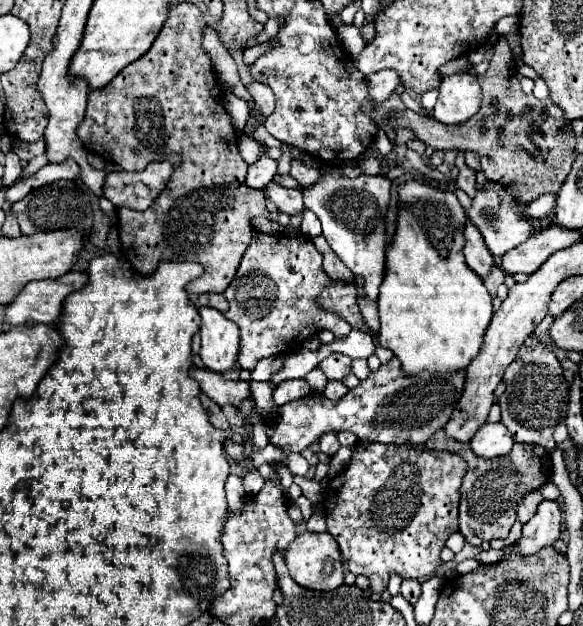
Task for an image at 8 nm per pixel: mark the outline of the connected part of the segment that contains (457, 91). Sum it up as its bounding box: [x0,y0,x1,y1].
[436,73,482,125]

